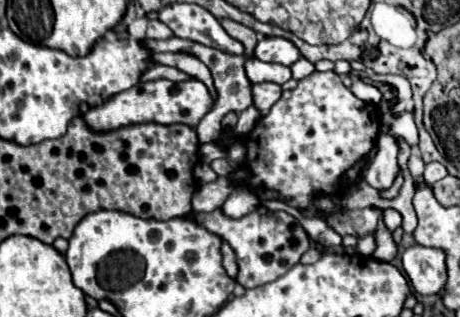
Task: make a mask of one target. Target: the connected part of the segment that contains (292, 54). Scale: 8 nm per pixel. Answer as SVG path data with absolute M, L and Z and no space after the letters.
M263 37L255 45L255 57L261 61L273 61L291 67L301 57L301 53L285 37Z

